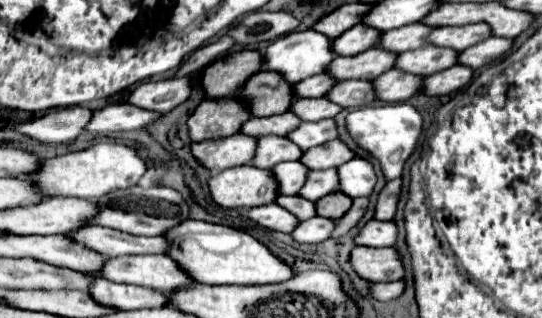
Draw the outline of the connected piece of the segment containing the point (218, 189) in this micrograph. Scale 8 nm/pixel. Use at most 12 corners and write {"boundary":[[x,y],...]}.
{"boundary":[[240,165],[210,179],[220,207],[276,203],[270,169]]}

